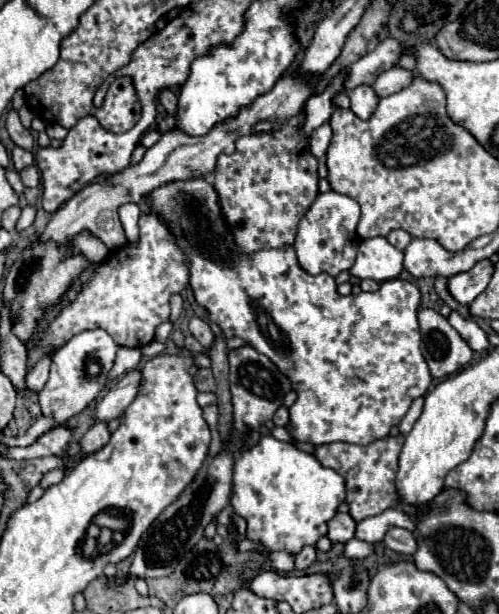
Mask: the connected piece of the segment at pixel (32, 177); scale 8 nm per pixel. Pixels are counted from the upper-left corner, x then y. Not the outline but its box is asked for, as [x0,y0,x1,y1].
[19,166,39,186]

